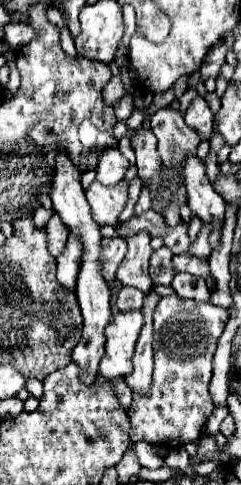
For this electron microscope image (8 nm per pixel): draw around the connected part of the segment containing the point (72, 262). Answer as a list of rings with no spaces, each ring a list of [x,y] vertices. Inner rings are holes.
[[[69,237],[63,253],[57,257],[57,281],[65,289],[75,289],[75,279],[79,273],[79,245],[75,245],[75,237]]]

